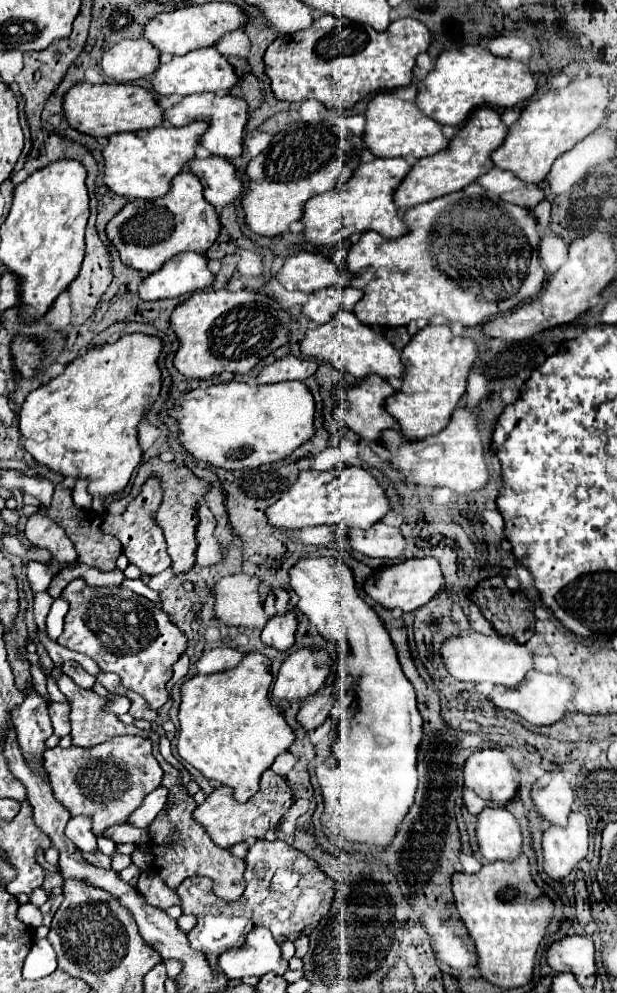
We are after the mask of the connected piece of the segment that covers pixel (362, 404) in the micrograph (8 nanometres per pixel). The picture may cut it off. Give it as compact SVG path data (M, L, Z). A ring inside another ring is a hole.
M367 375L365 379L357 381L355 385L351 385L347 389L347 393L341 397L339 405L335 407L333 417L337 423L345 423L353 433L357 433L369 441L377 441L377 437L383 429L393 429L397 425L397 421L383 407L385 399L391 397L393 393L395 393L395 389L385 379L381 379L379 375Z

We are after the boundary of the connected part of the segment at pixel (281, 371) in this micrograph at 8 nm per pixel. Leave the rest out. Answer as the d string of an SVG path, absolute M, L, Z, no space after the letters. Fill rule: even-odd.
M293 355L281 357L271 365L265 365L259 375L255 377L257 383L279 383L279 381L305 381L307 377L315 375L317 363L311 359L299 359Z

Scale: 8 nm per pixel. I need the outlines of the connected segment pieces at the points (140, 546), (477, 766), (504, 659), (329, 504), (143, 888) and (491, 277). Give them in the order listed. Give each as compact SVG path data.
M149 479L145 485L143 485L143 491L139 497L135 497L127 511L121 515L121 517L105 517L103 523L101 523L101 529L103 533L109 533L113 537L117 537L123 545L123 553L127 555L129 563L133 563L135 567L141 569L141 573L153 577L161 571L165 571L169 565L171 565L171 559L167 555L167 543L165 543L165 537L163 537L163 531L161 527L155 525L155 521L151 519L151 513L157 511L159 503L163 499L163 493L161 493L161 487L157 483L157 479Z
M499 749L475 751L463 765L463 803L471 815L479 815L485 807L505 807L517 793L519 771L509 761L509 755Z
M469 633L469 635L457 635L449 637L441 645L441 659L447 671L457 681L469 681L469 683L493 683L503 687L515 687L519 679L527 671L533 669L533 653L527 645L515 643L511 637L501 637L497 633L493 635L481 635L481 633Z
M343 467L331 471L301 471L297 481L283 491L283 495L267 507L267 521L271 527L303 529L309 525L335 525L369 529L385 517L389 501L379 483L359 467Z
M145 871L139 879L139 893L145 897L145 901L149 905L166 911L173 905L179 905L179 895L177 891L165 889L159 879L155 879L155 875L151 875L151 871Z
M477 183L431 203L407 209L403 213L403 223L409 229L407 235L383 239L379 233L367 231L347 251L345 267L351 271L349 287L365 293L353 313L369 327L405 327L409 321L431 319L433 315L443 315L447 321L459 321L463 327L473 327L537 297L543 289L545 271L539 259L539 233L535 231L533 213L489 195Z

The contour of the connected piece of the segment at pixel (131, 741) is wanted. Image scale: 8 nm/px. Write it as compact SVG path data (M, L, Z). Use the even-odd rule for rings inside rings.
M113 737L109 743L103 743L93 749L81 749L81 747L53 747L43 753L43 765L49 775L49 783L55 791L55 797L63 801L63 805L69 809L71 815L87 815L93 823L93 833L101 835L103 829L111 825L121 825L127 821L129 813L133 813L143 799L161 785L163 769L159 767L157 759L151 755L151 741L143 737Z

